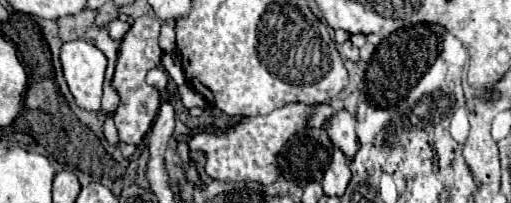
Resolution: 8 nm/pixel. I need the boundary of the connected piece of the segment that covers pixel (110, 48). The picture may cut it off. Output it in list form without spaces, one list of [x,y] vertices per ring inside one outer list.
[[[101,26],[97,38],[95,38],[95,46],[105,54],[108,65],[105,73],[105,80],[112,80],[115,71],[115,66],[117,64],[117,54],[119,54],[119,42],[111,40],[109,38],[109,30],[107,26]]]

